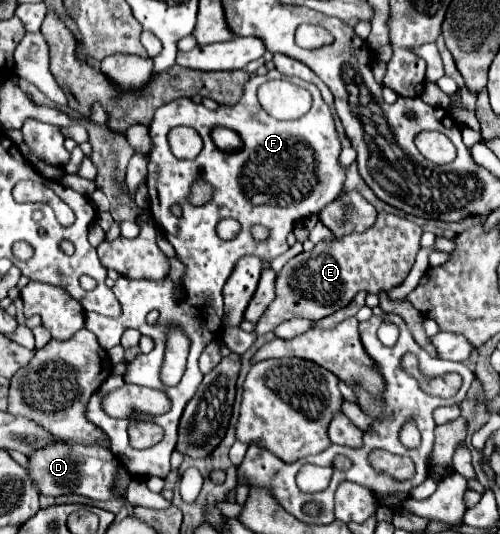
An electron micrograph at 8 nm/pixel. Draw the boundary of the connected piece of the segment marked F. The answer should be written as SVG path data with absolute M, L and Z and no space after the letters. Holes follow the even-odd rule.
M270 70L266 76L254 74L242 92L242 98L234 106L218 106L216 110L208 110L204 104L196 104L190 98L178 98L174 102L168 102L160 110L156 110L154 120L150 124L150 138L152 138L152 150L148 154L148 198L150 198L150 210L156 220L156 224L162 228L164 236L168 242L174 246L176 258L186 266L184 276L180 280L182 286L172 286L172 280L166 276L158 282L144 282L144 280L128 280L128 278L118 278L112 292L118 298L122 306L122 314L118 318L106 318L102 314L90 314L86 312L86 322L84 328L94 332L102 348L112 348L120 344L120 338L124 330L134 328L144 336L150 336L154 340L154 350L152 354L140 354L126 366L126 374L110 374L106 382L94 392L86 406L86 418L100 430L104 430L110 436L112 442L112 452L114 456L122 458L122 466L132 474L132 476L160 476L166 478L170 472L170 454L174 452L178 439L178 425L186 402L194 396L194 390L200 386L200 369L198 360L202 350L214 342L220 334L222 328L222 318L224 318L224 304L222 304L222 286L232 274L238 258L246 254L260 256L262 260L268 262L266 268L270 268L270 262L284 254L288 250L286 236L288 232L294 230L294 226L312 214L318 214L326 204L338 198L338 194L344 190L344 180L348 168L340 164L340 138L336 132L334 116L328 108L328 104L322 100L320 90L304 82L300 78L292 78L294 84L306 88L314 96L314 106L310 108L308 114L304 114L298 120L292 122L282 122L276 118L270 118L258 98L256 90L262 82L274 80L274 78L284 78L278 70ZM174 126L192 126L204 140L202 152L194 160L180 160L170 152L168 146L168 132ZM212 126L226 126L234 132L240 134L242 138L242 148L236 152L224 152L218 150L216 144L210 138L210 128ZM194 180L206 180L214 186L214 198L206 206L192 206L188 204L186 196ZM172 204L182 204L182 216L172 214ZM222 218L234 218L242 224L242 232L234 240L220 240L214 232L214 226ZM252 226L264 226L268 228L268 238L264 242L254 240L252 236ZM176 290L182 290L178 296ZM150 310L160 312L160 324L148 326L146 324L146 314ZM194 314L200 314L204 323L194 323ZM166 324L176 324L180 326L192 340L190 346L190 356L186 364L186 372L179 384L173 387L165 387L158 374L162 366L162 356L164 356L164 326ZM122 384L142 384L148 388L158 388L166 392L166 396L172 402L172 408L166 414L160 416L150 416L150 414L136 414L134 419L110 418L104 414L104 410L98 410L98 398L106 396L110 390L120 388ZM130 420L140 420L154 422L164 430L162 440L148 448L148 450L128 450L128 426Z

